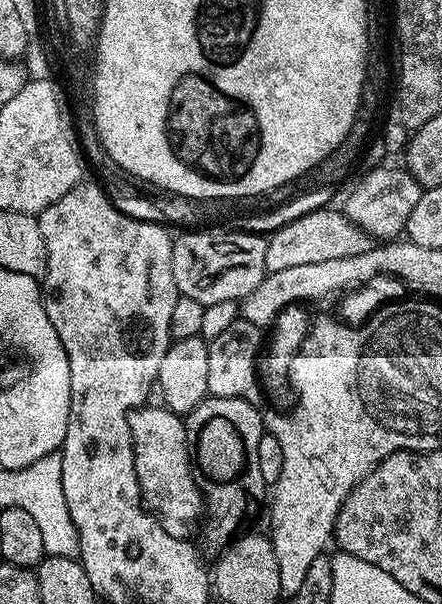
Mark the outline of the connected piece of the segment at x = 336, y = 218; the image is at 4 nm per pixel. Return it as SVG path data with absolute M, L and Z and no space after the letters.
M334 209L314 210L273 231L264 256L267 271L296 268L296 264L320 264L320 260L341 260L343 256L360 256L360 252L368 252L372 245L371 235L360 226L353 226L356 224L341 209Z

